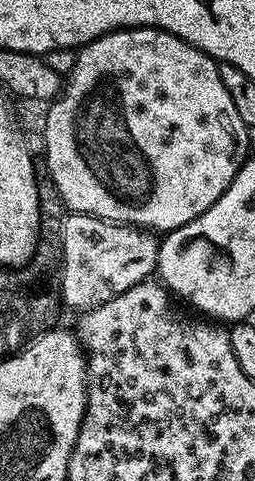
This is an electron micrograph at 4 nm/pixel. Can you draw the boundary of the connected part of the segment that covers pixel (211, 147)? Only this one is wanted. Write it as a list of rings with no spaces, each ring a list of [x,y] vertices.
[[[157,28],[109,32],[90,44],[82,45],[73,70],[66,77],[65,87],[54,104],[67,108],[67,112],[75,112],[71,104],[79,104],[79,112],[87,116],[83,124],[95,124],[95,116],[99,116],[103,124],[107,124],[107,120],[127,124],[127,132],[123,132],[123,136],[135,136],[135,140],[139,140],[139,152],[131,152],[131,164],[161,164],[161,168],[165,168],[161,170],[161,202],[149,202],[145,210],[137,210],[128,203],[129,198],[125,198],[125,202],[117,198],[115,202],[102,188],[99,192],[95,192],[95,188],[87,188],[87,196],[79,196],[79,200],[70,200],[66,204],[68,209],[79,204],[79,214],[91,208],[91,216],[166,234],[197,219],[209,206],[213,206],[213,202],[217,202],[217,198],[221,198],[223,191],[230,186],[237,171],[237,160],[235,164],[231,157],[235,140],[227,133],[231,127],[236,127],[237,117],[231,95],[218,76],[218,63],[201,49]]]

